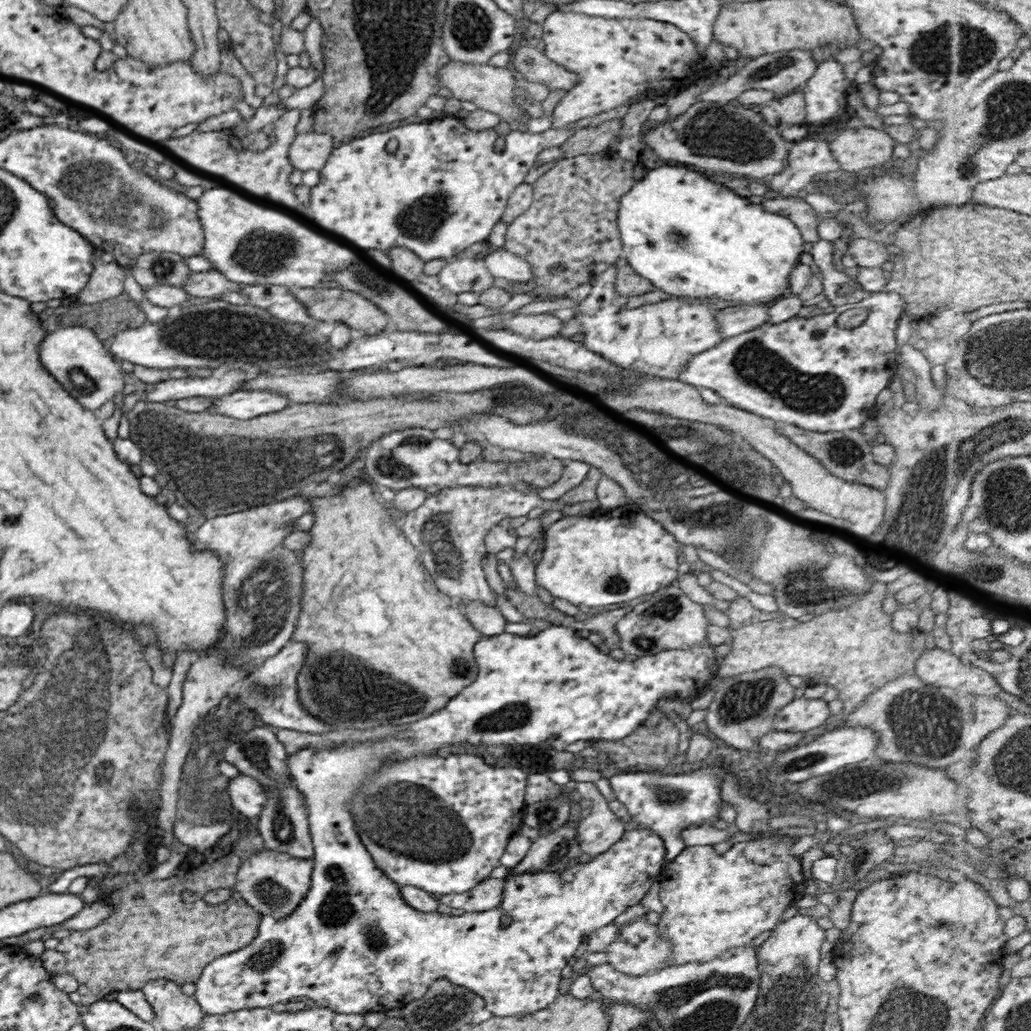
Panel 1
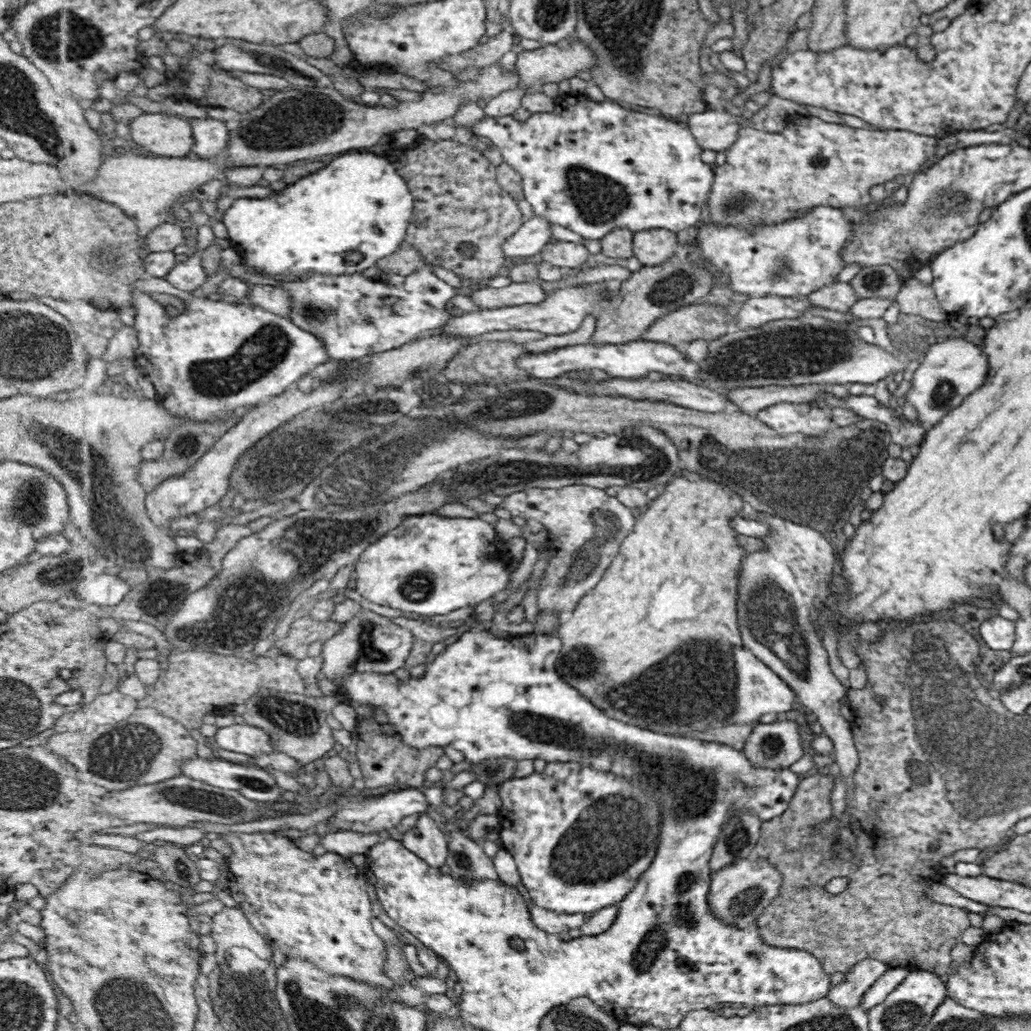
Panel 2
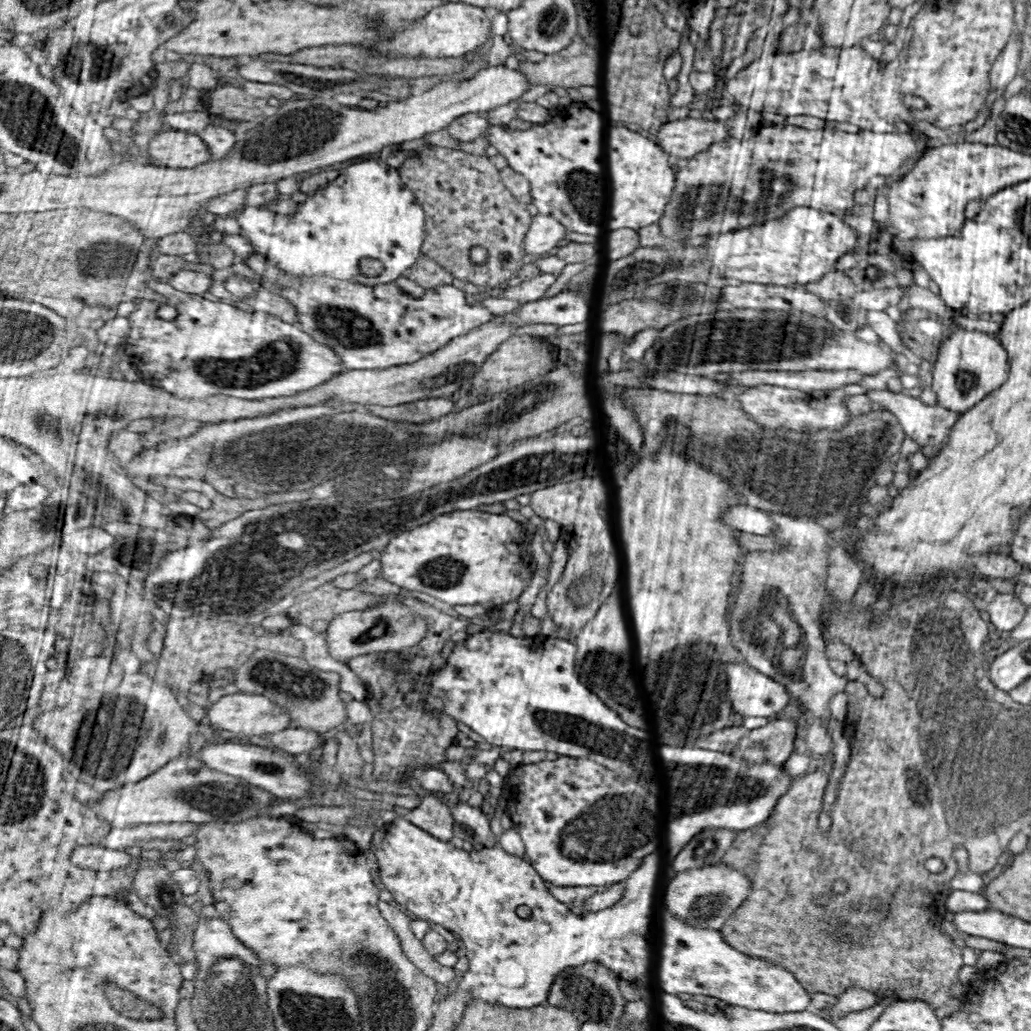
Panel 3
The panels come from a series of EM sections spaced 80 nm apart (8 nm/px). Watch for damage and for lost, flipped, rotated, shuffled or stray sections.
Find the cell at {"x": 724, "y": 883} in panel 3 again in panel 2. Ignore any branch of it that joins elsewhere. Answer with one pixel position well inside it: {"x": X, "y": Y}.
{"x": 742, "y": 892}

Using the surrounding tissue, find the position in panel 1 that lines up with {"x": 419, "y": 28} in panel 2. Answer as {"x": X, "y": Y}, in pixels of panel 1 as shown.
{"x": 614, "y": 41}

